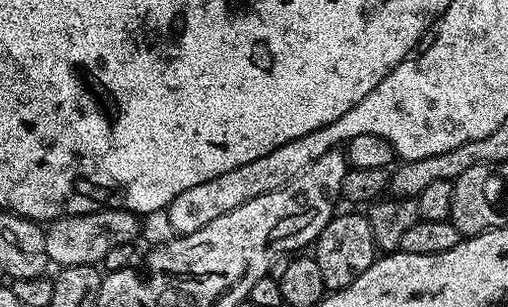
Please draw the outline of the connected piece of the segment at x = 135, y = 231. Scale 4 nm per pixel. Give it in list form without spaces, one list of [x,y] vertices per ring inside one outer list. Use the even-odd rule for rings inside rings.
[[[103,207],[100,211],[91,211],[81,215],[63,215],[47,224],[46,253],[57,268],[74,265],[96,265],[118,245],[135,244],[141,234],[140,219],[135,211],[124,211],[121,207]]]

